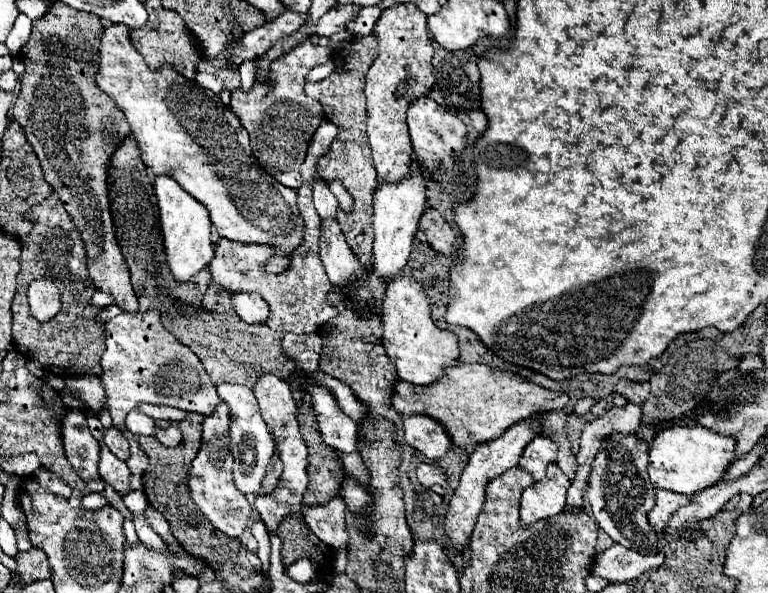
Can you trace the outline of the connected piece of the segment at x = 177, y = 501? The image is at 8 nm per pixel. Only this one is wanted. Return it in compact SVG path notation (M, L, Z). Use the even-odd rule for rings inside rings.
M188 413L188 417L184 421L176 423L176 427L182 431L184 439L174 449L164 447L154 437L144 437L144 445L140 445L140 447L144 447L142 451L148 455L150 465L144 471L142 479L144 479L144 493L148 497L150 507L154 507L156 511L160 511L164 515L164 519L170 525L172 535L178 539L178 543L184 547L184 551L188 551L190 555L208 559L208 563L212 563L212 567L218 571L218 569L222 569L222 565L226 561L232 561L238 555L240 541L230 539L228 535L224 535L216 527L212 527L210 521L194 507L194 501L190 499L190 493L188 493L188 485L186 485L188 469L190 469L190 463L200 449L202 419L204 417L200 417L196 413Z

